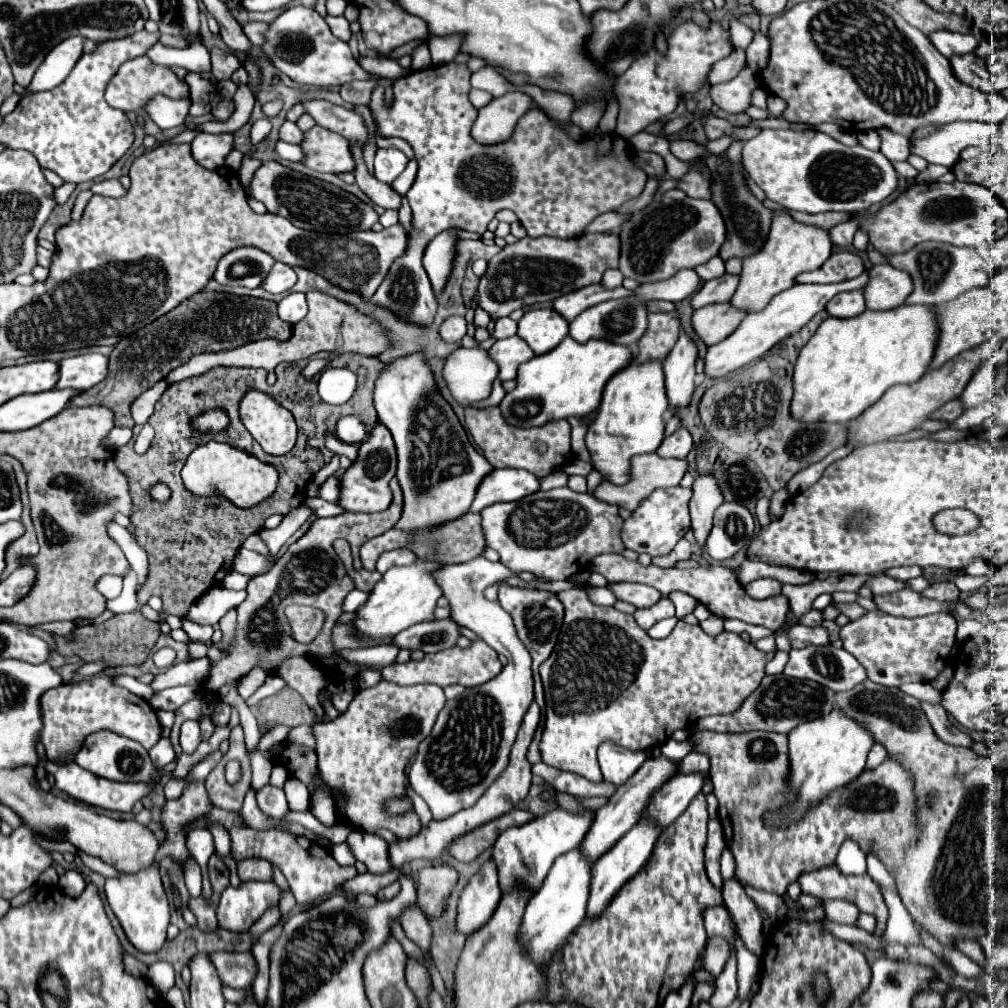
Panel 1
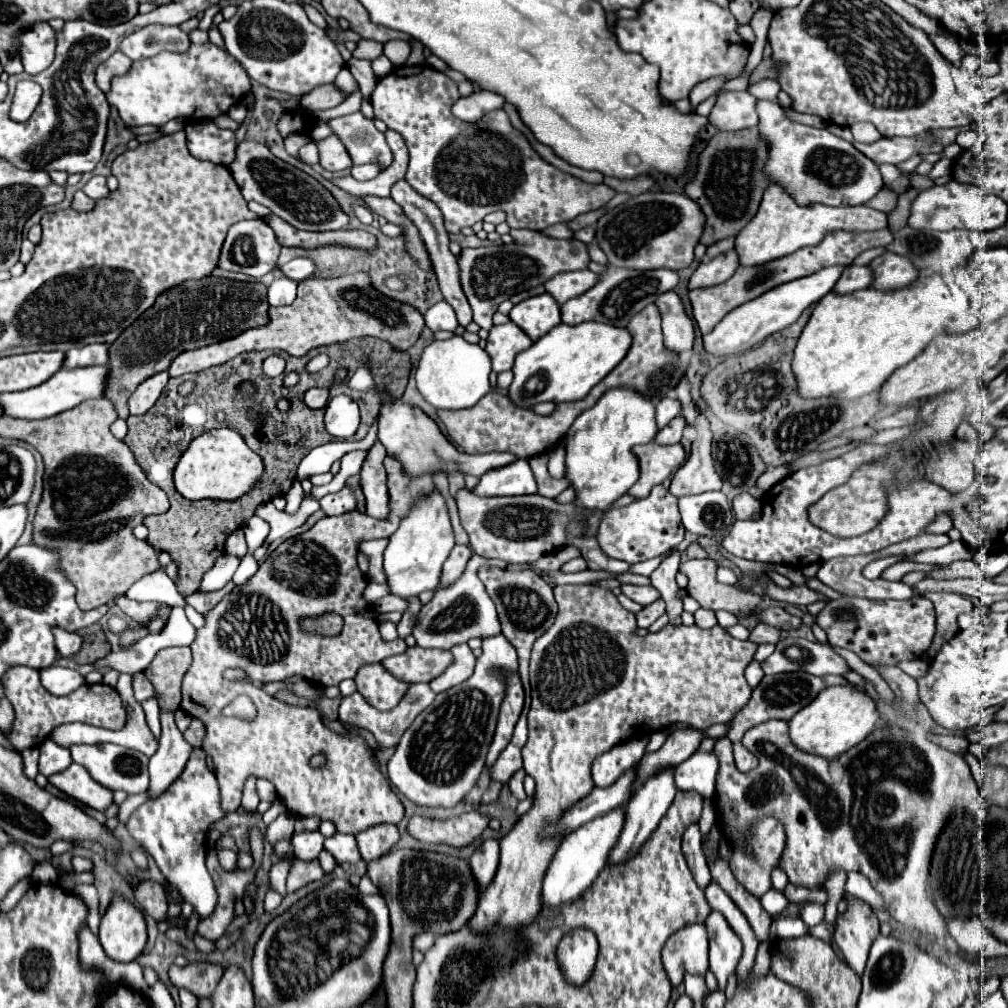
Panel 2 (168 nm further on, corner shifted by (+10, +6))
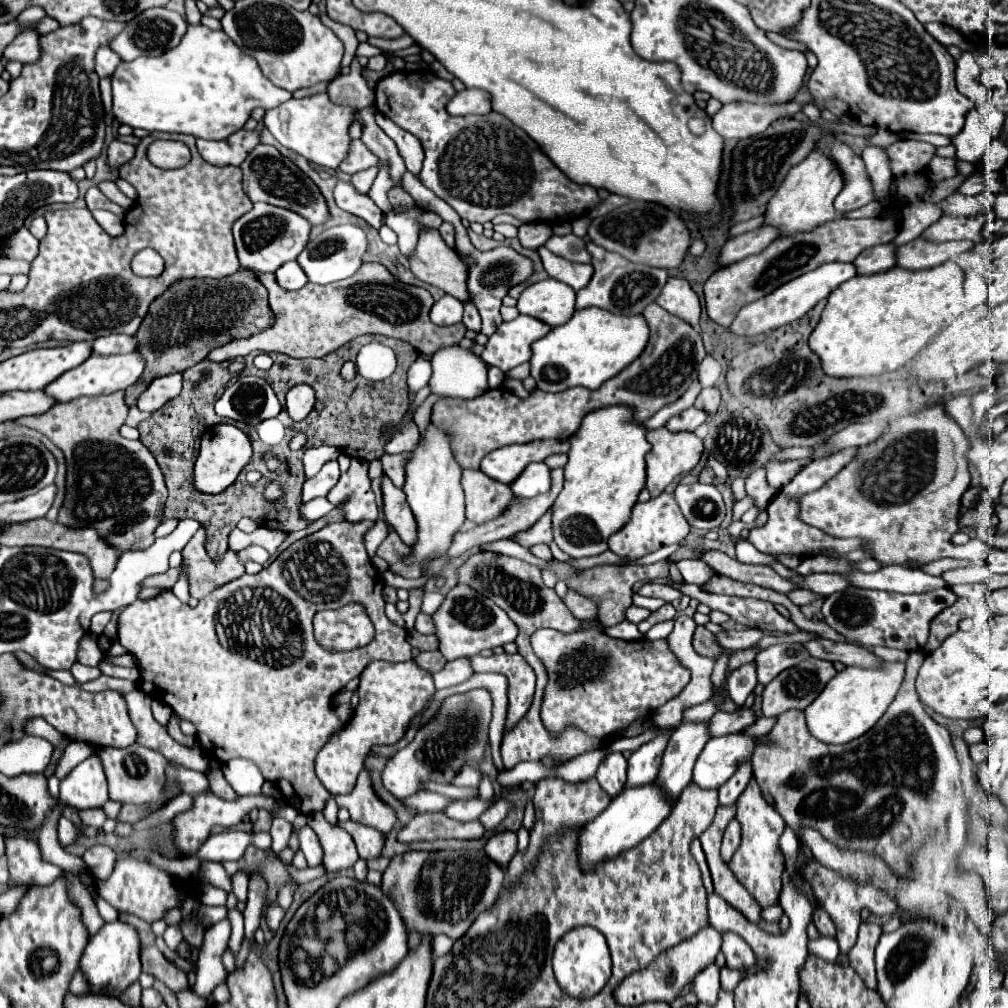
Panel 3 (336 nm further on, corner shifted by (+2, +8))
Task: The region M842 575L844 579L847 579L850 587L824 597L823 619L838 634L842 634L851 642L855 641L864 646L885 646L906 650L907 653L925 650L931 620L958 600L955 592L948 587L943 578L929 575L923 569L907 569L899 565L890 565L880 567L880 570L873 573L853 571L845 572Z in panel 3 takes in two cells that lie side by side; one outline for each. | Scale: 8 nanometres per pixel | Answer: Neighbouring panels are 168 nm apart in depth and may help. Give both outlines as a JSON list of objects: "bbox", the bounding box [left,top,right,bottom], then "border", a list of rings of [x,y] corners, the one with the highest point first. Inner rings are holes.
[{"bbox":[842,565,948,594],"border":[[[899,565],[880,567],[873,573],[853,571],[842,575],[850,587],[903,594],[920,594],[948,587],[941,577],[929,575],[923,569],[907,569]]]},{"bbox":[824,587,958,650],"border":[[[847,587],[846,590],[824,597],[824,622],[849,641],[864,646],[885,646],[906,650],[925,650],[930,623],[937,614],[958,600],[950,587],[941,587],[920,594],[903,594],[872,589]]]}]

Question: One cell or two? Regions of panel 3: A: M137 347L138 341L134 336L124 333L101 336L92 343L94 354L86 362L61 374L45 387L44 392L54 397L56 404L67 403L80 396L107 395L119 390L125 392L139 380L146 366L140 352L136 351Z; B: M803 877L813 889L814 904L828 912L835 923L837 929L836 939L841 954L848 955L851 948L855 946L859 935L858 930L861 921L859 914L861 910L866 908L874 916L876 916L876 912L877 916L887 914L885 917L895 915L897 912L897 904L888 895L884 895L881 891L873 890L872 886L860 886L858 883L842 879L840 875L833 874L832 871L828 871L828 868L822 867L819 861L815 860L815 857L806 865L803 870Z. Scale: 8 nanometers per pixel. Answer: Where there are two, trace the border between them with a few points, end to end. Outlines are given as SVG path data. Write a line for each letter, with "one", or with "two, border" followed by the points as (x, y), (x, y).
A: two, border (135, 351), (106, 355), (94, 353)
B: one

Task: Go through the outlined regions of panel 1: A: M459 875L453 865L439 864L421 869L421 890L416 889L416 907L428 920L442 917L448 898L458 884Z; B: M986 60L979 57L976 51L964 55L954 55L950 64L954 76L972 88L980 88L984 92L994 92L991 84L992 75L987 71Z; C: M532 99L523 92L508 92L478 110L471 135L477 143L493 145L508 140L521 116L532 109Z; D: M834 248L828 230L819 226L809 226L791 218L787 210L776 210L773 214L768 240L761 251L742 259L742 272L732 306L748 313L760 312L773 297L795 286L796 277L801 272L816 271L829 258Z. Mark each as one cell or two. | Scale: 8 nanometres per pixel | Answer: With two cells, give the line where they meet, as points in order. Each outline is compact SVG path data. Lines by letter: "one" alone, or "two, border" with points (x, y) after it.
A: one
B: one
C: one
D: one

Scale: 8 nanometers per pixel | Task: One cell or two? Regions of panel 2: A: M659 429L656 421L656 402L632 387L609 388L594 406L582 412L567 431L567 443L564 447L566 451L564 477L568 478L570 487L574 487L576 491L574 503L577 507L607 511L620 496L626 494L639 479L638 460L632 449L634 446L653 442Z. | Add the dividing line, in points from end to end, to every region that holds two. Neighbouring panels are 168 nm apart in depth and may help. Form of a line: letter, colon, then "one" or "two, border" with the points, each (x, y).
A: one

